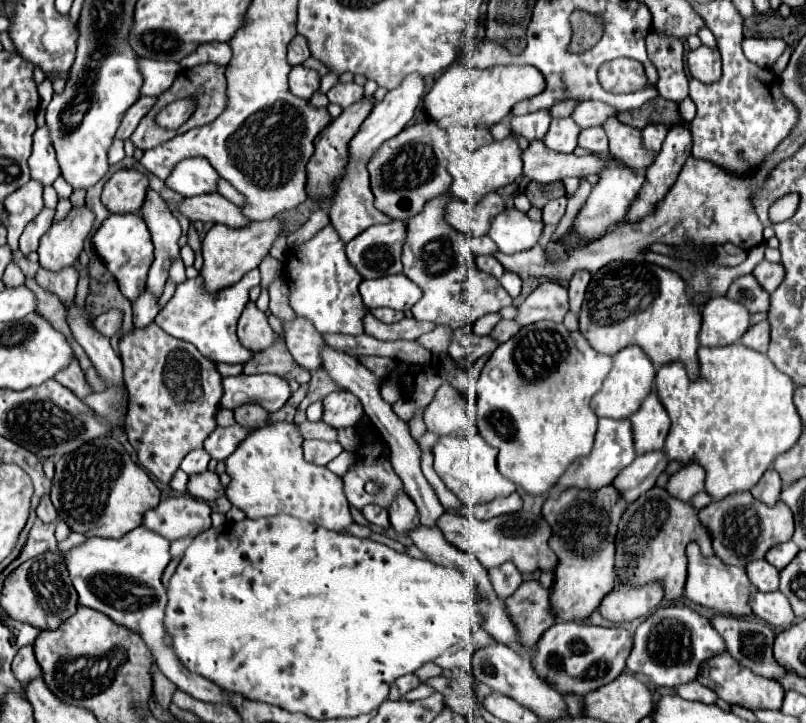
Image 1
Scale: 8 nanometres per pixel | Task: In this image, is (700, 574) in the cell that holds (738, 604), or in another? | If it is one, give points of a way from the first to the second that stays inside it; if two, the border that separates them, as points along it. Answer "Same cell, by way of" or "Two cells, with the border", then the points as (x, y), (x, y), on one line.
Same cell, by way of (713, 585), (698, 584)

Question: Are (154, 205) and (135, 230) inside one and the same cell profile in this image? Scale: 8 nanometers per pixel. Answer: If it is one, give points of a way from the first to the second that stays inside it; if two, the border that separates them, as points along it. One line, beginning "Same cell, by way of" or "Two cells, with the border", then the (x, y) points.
Two cells, with the border (141, 214), (144, 223), (148, 226), (148, 231), (150, 231), (151, 240), (155, 247), (154, 260), (148, 271), (146, 290)

